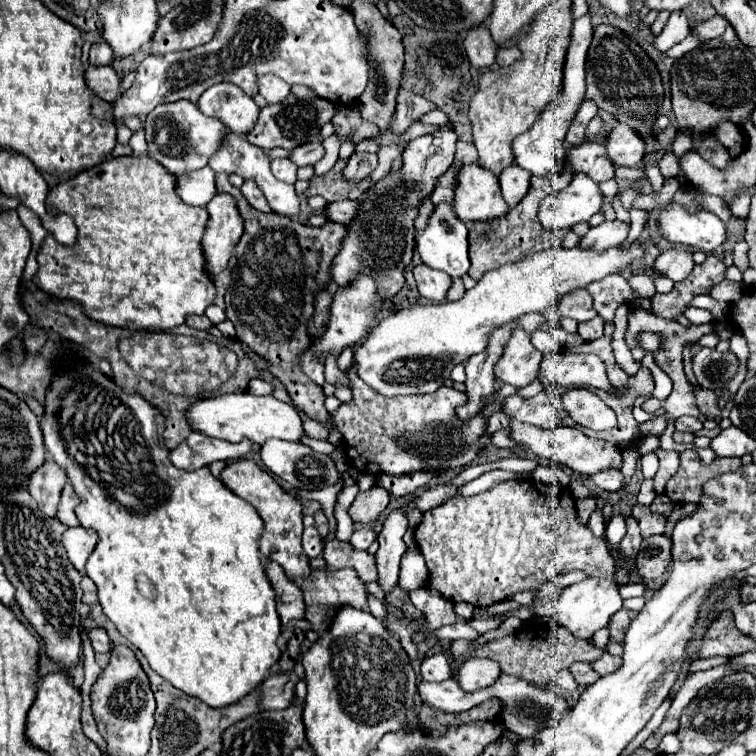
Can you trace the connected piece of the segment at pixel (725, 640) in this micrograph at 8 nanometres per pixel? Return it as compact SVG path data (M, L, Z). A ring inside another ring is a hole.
M722 612L702 638L700 658L710 656L736 656L744 654L744 638L736 638L736 626L732 612Z

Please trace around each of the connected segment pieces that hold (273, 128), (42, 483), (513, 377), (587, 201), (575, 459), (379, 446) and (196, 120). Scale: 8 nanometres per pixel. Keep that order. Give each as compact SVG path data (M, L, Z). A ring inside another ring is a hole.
M294 96L294 106L292 104L268 104L260 110L256 126L252 128L252 132L246 134L246 140L264 148L264 150L270 150L270 148L276 148L276 146L286 148L286 150L294 150L300 144L318 140L320 128L326 122L330 122L334 112L336 112L334 104L330 100L324 100L324 98L298 100Z
M48 458L44 462L44 468L38 468L32 474L32 480L28 482L28 492L36 500L38 508L50 516L56 518L56 508L60 502L60 492L62 486L68 482L66 472L52 460Z
M524 314L518 318L518 328L504 348L504 356L496 364L496 378L516 388L528 386L538 378L542 352L530 342L530 332L544 322L542 314Z
M578 172L566 188L544 200L538 218L546 230L556 232L560 228L590 220L596 212L600 212L600 208L602 190L598 182Z
M510 420L510 438L524 448L530 448L538 458L548 458L552 462L570 466L574 472L580 474L596 474L604 468L618 468L622 462L622 452L618 446L606 442L606 440L598 440L598 438L590 438L586 436L582 430L578 428L540 428L536 424L528 424L528 422L520 422L520 420Z
M352 364L346 372L352 388L352 400L342 404L336 412L332 412L332 418L336 420L336 428L344 434L344 446L346 456L352 466L356 466L364 474L406 474L414 470L448 470L448 468L464 468L470 464L476 454L482 450L480 438L484 436L486 420L482 416L476 416L474 422L460 424L454 416L456 404L464 404L464 392L458 392L454 388L442 386L432 394L410 394L410 396L394 396L386 398L374 388L370 388L364 380L358 376L356 364ZM436 432L438 438L430 438L430 434Z
M178 100L172 104L162 104L160 108L154 108L150 112L150 116L146 118L148 154L156 162L160 162L168 172L172 172L176 176L180 176L184 172L200 170L202 160L214 156L222 148L224 138L228 134L230 134L230 130L226 124L222 124L218 118L206 116L190 100Z

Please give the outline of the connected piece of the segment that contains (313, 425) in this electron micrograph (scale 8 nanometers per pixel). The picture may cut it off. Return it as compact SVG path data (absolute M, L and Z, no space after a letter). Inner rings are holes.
M304 416L304 430L306 430L306 434L308 434L310 438L318 440L328 439L328 428L326 428L326 426L322 426L322 424L318 424L316 420L312 420L312 418L308 418L308 416Z

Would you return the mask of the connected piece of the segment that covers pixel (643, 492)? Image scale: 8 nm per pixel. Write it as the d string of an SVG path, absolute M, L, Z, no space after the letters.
M644 480L644 482L642 482L642 488L640 488L640 492L638 492L638 504L650 506L654 498L656 498L656 492L654 492L652 480Z

